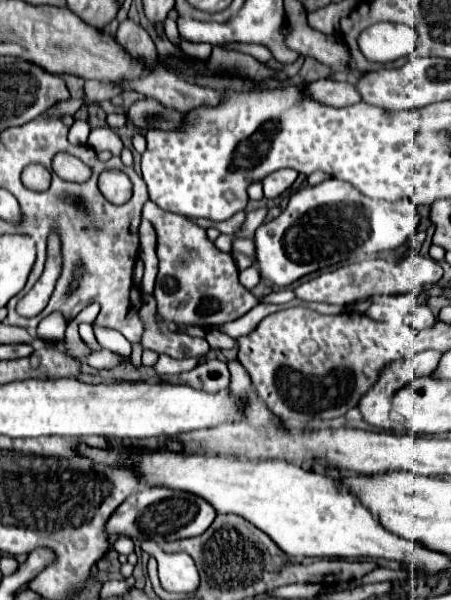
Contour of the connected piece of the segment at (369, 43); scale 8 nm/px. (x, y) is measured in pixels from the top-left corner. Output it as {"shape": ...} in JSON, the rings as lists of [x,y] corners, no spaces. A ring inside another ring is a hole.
{"shape":[[[377,23],[359,35],[361,53],[377,63],[407,57],[413,51],[415,43],[415,31],[401,23]]]}

